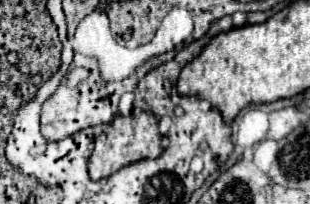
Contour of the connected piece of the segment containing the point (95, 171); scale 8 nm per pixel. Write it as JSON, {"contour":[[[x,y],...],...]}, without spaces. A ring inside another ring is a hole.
{"contour":[[[138,112],[138,114],[130,114],[130,116],[116,116],[106,126],[106,130],[96,138],[94,152],[88,158],[90,178],[98,180],[98,178],[104,178],[104,176],[110,176],[112,172],[120,170],[122,166],[126,166],[130,162],[160,156],[164,152],[162,138],[164,136],[158,130],[158,118],[152,112]]]}

